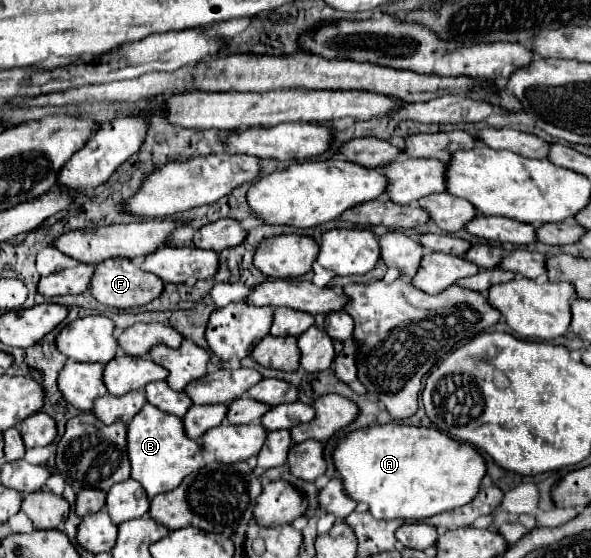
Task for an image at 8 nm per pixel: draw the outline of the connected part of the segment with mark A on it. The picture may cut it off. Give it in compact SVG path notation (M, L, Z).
M369 425L347 433L333 451L335 469L345 493L367 503L377 519L423 521L443 511L467 505L485 477L485 461L467 443L455 441L435 427L415 425Z

